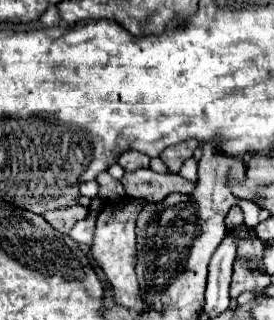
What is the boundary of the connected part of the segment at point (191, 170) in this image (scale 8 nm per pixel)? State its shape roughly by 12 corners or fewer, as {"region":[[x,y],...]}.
{"region":[[192,157],[184,162],[179,174],[197,181],[198,162]]}

